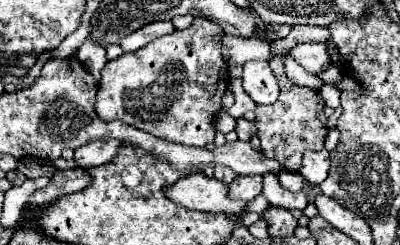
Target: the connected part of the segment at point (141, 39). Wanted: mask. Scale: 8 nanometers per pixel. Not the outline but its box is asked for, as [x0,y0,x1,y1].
[120,21,176,53]

